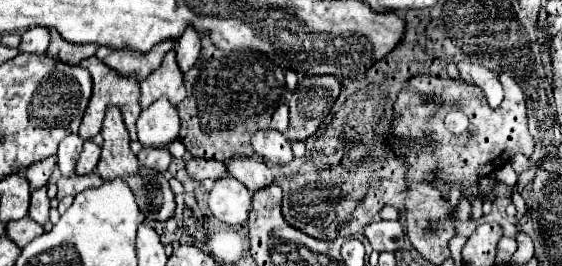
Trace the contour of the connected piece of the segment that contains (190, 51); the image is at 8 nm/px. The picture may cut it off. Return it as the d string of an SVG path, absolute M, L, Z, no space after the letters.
M188 27L178 39L178 47L176 47L176 59L182 73L186 73L196 63L198 55L200 55L200 35L194 27Z

